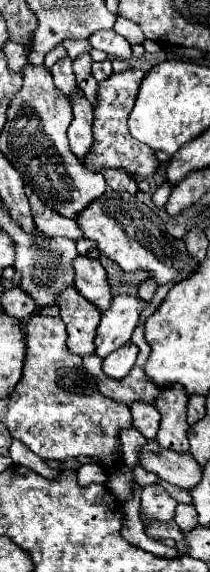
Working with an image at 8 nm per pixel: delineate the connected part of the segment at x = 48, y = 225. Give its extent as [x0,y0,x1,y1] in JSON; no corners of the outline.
[25,186,83,240]

